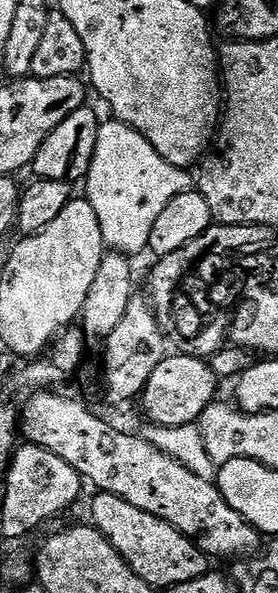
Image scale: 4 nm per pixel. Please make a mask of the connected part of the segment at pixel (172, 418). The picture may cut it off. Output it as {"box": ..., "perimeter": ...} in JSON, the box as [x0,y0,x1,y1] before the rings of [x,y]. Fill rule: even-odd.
{"box":[141,353,221,427],"perimeter":[[[171,353],[161,361],[161,365],[157,365],[157,369],[153,369],[153,377],[149,377],[143,390],[141,404],[151,418],[148,420],[156,427],[198,424],[201,413],[205,413],[210,403],[216,402],[215,390],[218,387],[221,387],[220,380],[216,379],[206,358]]]}

